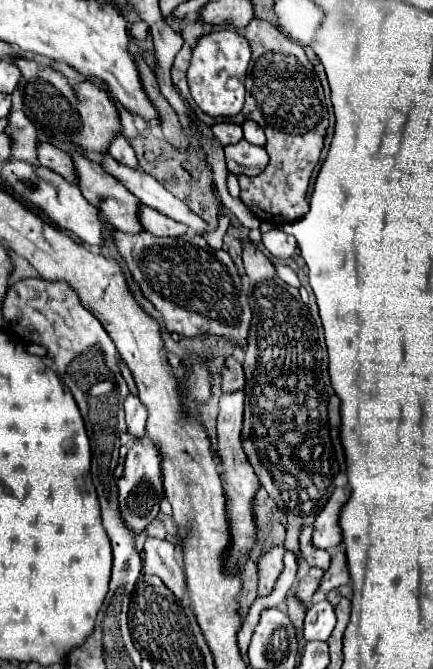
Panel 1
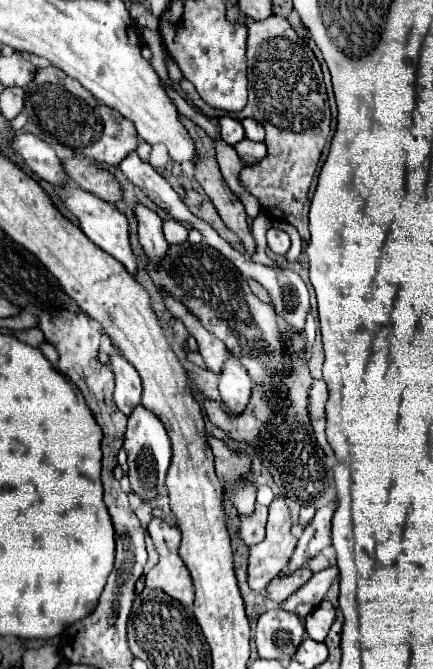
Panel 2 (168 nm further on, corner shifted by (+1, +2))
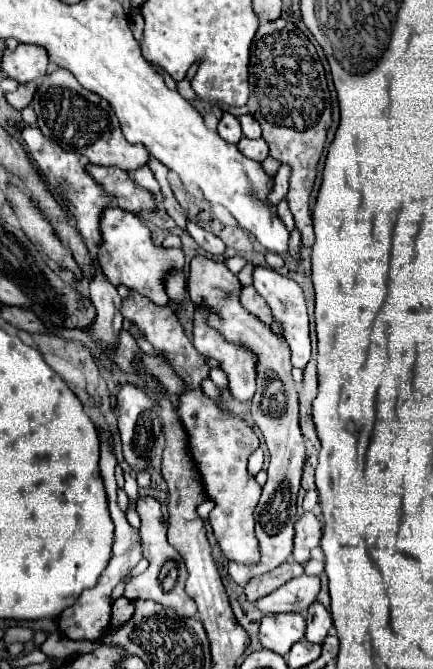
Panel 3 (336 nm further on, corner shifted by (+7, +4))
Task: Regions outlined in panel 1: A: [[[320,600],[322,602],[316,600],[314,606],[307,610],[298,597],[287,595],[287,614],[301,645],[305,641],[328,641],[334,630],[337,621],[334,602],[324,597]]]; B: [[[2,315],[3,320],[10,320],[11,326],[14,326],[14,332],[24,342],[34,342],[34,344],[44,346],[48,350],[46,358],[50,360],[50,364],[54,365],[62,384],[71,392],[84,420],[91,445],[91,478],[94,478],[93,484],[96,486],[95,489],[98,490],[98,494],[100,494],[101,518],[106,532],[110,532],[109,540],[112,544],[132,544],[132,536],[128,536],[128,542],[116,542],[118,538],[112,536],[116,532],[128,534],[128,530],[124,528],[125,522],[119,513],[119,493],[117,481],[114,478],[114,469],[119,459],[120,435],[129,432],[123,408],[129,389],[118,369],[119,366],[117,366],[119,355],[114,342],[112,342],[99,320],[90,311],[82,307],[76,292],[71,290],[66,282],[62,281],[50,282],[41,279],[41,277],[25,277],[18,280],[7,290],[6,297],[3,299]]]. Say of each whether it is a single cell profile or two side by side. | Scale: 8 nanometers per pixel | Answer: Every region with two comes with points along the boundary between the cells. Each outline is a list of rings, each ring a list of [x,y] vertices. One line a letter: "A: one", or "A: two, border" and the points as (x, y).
A: two, border (305, 609), (302, 622), (302, 637), (305, 640)
B: one

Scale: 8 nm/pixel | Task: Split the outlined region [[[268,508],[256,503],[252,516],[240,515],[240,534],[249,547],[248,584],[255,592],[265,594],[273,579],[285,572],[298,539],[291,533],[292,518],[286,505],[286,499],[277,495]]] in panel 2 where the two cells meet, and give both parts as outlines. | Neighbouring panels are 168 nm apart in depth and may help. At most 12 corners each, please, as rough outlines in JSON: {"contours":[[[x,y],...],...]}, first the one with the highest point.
{"contours":[[[286,499],[268,506],[266,535],[249,547],[248,584],[265,594],[298,539]],[[256,503],[252,516],[240,515],[246,546],[266,535],[268,508]]]}

